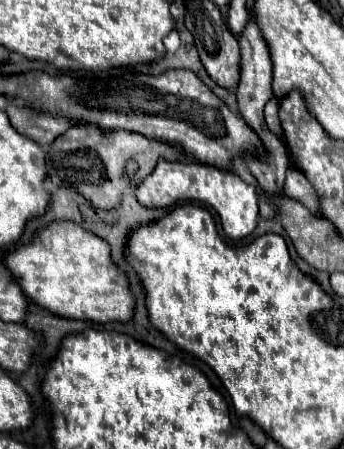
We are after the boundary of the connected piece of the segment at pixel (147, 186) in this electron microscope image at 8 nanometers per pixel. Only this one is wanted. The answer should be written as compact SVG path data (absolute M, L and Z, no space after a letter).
M159 161L155 171L137 187L137 199L145 207L171 207L177 201L201 201L209 203L223 221L223 231L229 239L243 239L257 227L259 221L259 199L257 189L245 183L239 175L221 171L201 163L181 161Z

